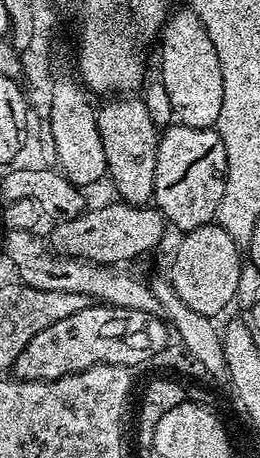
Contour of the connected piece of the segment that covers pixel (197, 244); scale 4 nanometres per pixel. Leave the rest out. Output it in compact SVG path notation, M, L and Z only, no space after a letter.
M219 224L200 226L188 231L173 254L173 267L167 273L179 300L203 316L216 319L229 305L234 305L239 288L239 276L243 265L243 250Z

